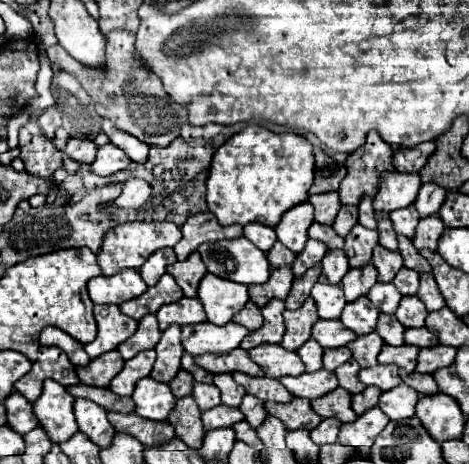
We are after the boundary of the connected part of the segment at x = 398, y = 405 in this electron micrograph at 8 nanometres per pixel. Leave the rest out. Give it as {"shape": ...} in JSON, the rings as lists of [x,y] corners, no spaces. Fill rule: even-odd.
{"shape":[[[399,384],[397,388],[385,390],[379,398],[379,408],[391,418],[401,420],[415,414],[415,404],[419,400],[419,392],[415,388],[409,388],[407,384]]]}

